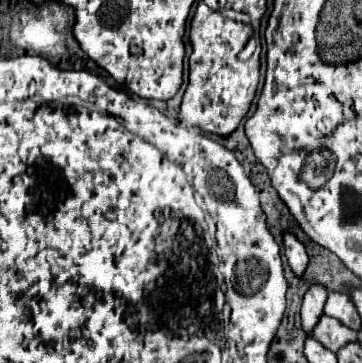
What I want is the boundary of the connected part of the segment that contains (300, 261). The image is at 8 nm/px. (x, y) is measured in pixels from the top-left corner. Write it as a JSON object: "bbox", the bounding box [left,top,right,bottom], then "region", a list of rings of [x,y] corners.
{"bbox":[283,231,309,275],"region":[[[283,231],[283,245],[285,245],[285,257],[289,261],[289,267],[293,269],[295,275],[301,275],[307,267],[307,261],[309,261],[305,247],[291,231]]]}

